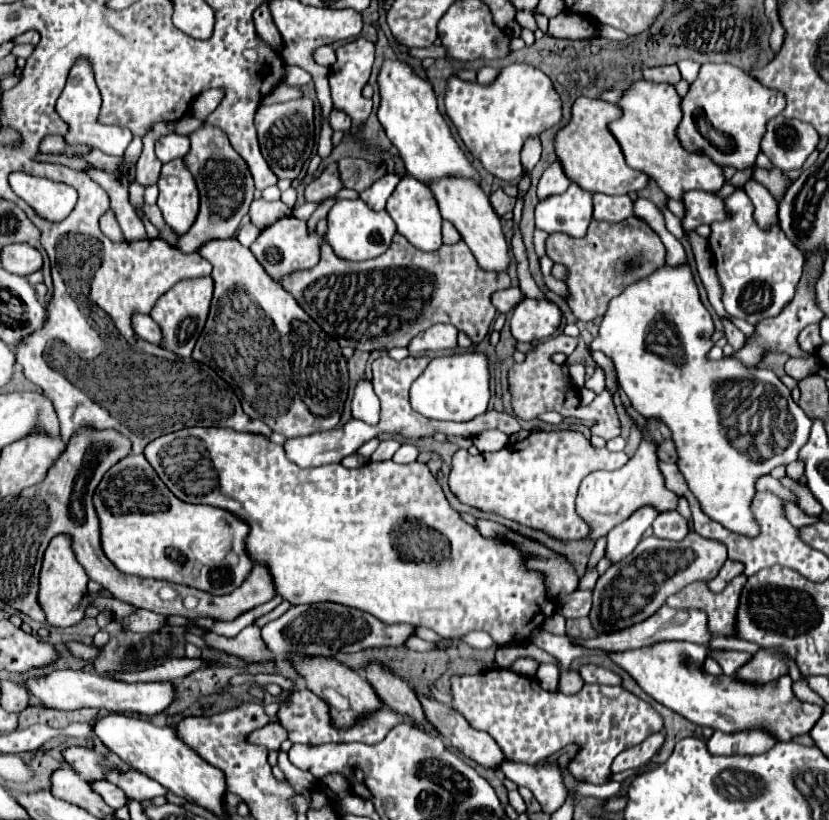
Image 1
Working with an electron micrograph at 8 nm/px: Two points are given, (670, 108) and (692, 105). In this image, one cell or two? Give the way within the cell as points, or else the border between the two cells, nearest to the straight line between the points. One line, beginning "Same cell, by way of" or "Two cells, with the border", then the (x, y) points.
Two cells, with the border (682, 98), (681, 108), (683, 115), (678, 127), (678, 137), (681, 139), (681, 144), (690, 151), (703, 151), (709, 158), (712, 158), (723, 167)

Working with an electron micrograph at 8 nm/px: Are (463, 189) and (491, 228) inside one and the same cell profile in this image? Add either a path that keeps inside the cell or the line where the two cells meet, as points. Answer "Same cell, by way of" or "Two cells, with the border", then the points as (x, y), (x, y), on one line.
Same cell, by way of (473, 217)

